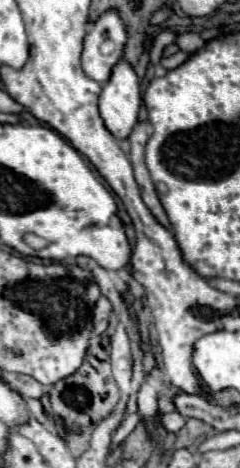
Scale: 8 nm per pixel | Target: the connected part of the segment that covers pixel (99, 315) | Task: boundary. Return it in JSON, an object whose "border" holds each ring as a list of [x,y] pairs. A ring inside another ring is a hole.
{"border":[[[100,296],[98,302],[96,302],[96,308],[94,308],[94,334],[102,334],[102,332],[106,332],[110,312],[112,312],[112,304],[110,304],[110,300],[104,298],[104,296]]]}

